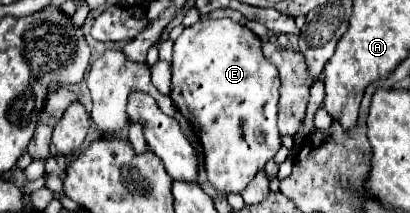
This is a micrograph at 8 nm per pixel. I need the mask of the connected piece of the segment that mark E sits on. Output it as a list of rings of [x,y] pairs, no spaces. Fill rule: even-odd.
[[[202,18],[188,26],[174,42],[172,52],[172,92],[176,108],[190,120],[198,140],[204,146],[204,160],[210,184],[226,196],[228,192],[240,194],[248,182],[256,176],[264,164],[276,156],[280,150],[280,134],[276,126],[278,98],[280,98],[280,76],[276,66],[272,66],[262,54],[262,42],[246,26],[224,20]]]

